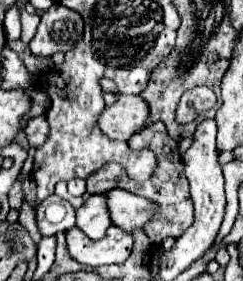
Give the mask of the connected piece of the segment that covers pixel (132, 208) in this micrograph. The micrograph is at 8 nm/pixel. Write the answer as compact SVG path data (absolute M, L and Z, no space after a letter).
M124 189L108 191L106 197L108 197L112 223L122 227L128 233L136 231L136 229L144 229L156 211L154 201L138 197Z

